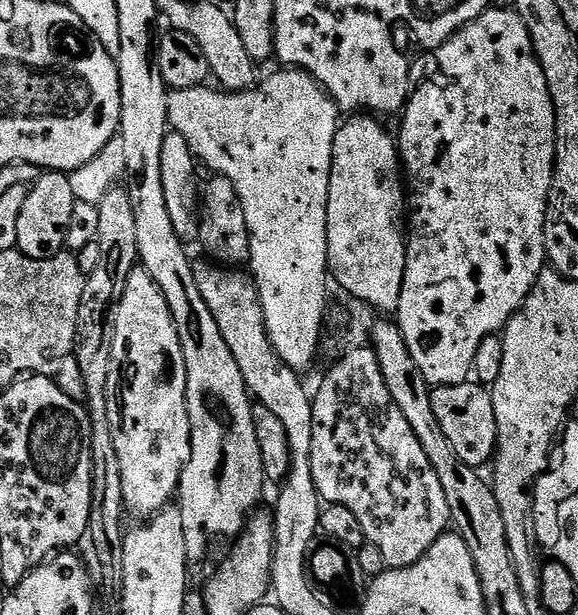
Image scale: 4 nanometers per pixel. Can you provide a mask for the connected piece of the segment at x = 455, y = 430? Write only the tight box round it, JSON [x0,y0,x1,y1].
[429,380,497,468]

